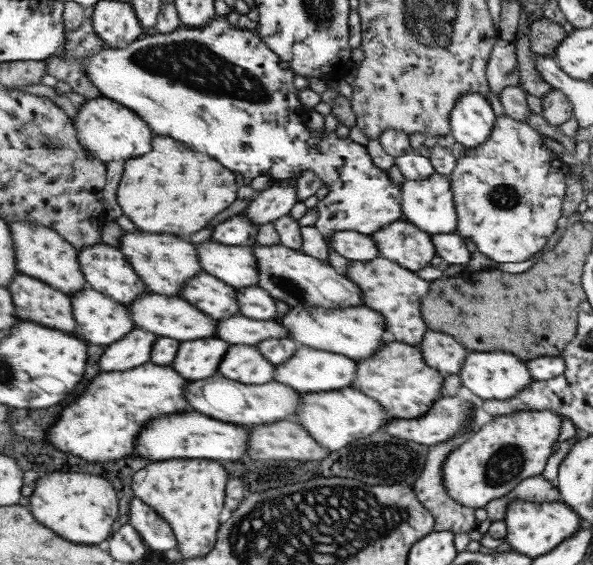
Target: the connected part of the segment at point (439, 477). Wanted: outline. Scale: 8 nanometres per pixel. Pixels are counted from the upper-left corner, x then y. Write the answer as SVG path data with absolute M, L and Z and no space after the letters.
M455 436L450 440L430 446L429 457L427 457L427 465L420 473L415 481L413 488L419 501L434 515L436 519L434 531L454 531L458 533L469 533L473 529L477 529L479 520L476 518L476 510L461 505L456 499L449 495L448 487L444 484L444 466L447 459L458 448L459 436Z

